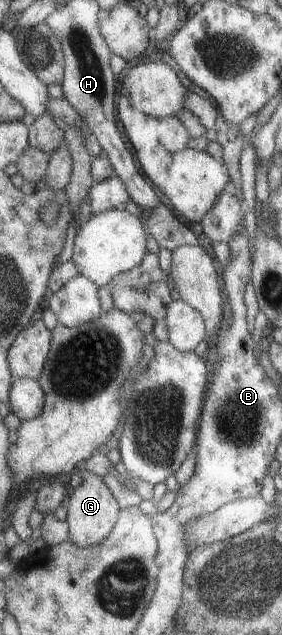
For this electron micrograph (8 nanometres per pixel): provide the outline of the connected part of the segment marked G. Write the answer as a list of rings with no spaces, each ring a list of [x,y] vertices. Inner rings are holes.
[[[80,470],[80,472],[82,483],[68,495],[66,520],[70,527],[70,541],[84,548],[102,543],[113,532],[122,509],[117,497],[114,497],[113,491],[104,481],[104,477],[98,477],[96,473],[90,473],[90,471]]]

